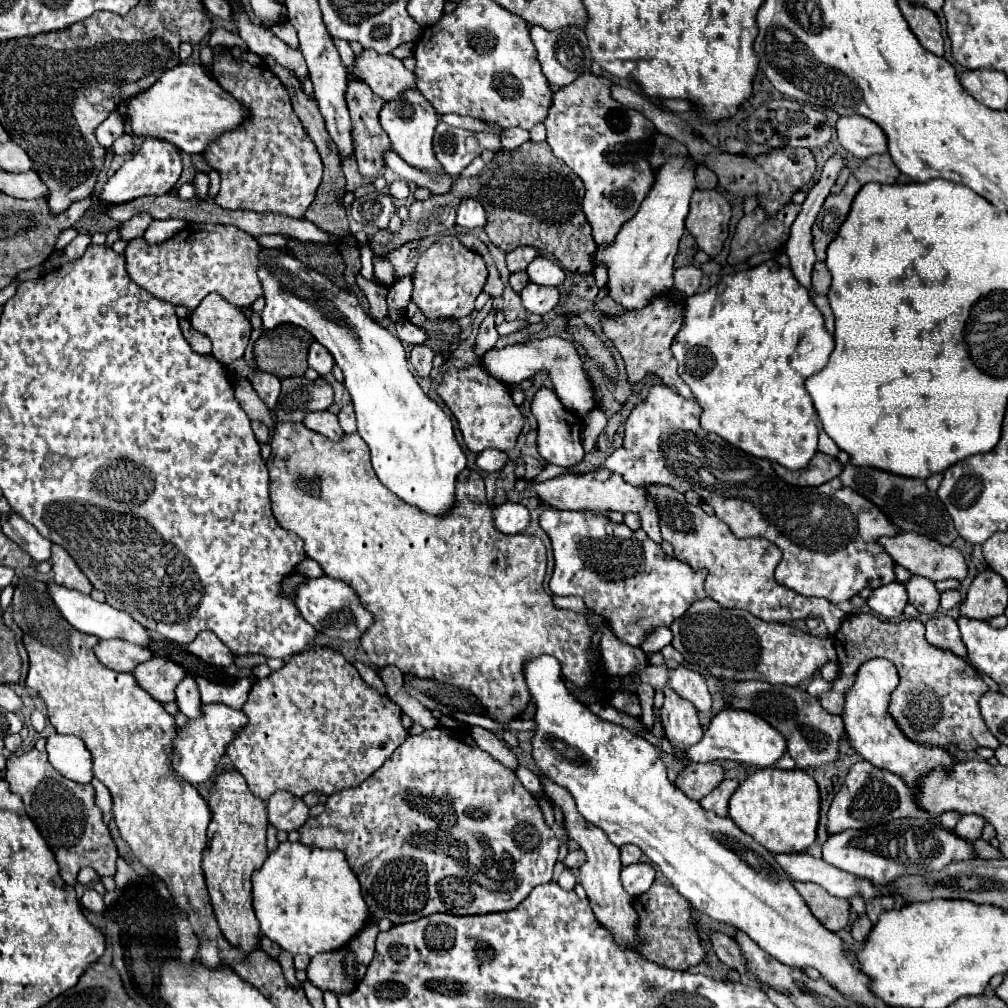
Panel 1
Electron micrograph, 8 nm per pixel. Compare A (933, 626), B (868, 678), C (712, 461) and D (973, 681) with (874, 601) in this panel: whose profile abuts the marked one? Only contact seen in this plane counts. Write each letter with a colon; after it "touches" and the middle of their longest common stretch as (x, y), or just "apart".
A: apart
B: apart
C: touches (883, 584)
D: touches (886, 619)

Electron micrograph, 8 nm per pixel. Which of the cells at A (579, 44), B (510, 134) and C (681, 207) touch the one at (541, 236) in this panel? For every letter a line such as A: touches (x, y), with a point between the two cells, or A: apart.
A: apart
B: touches (516, 147)
C: touches (593, 256)

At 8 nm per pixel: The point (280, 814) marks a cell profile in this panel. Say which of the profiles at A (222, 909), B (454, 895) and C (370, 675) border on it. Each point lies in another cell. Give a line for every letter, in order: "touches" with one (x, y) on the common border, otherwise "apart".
A: touches (266, 811)
B: touches (303, 823)
C: apart

